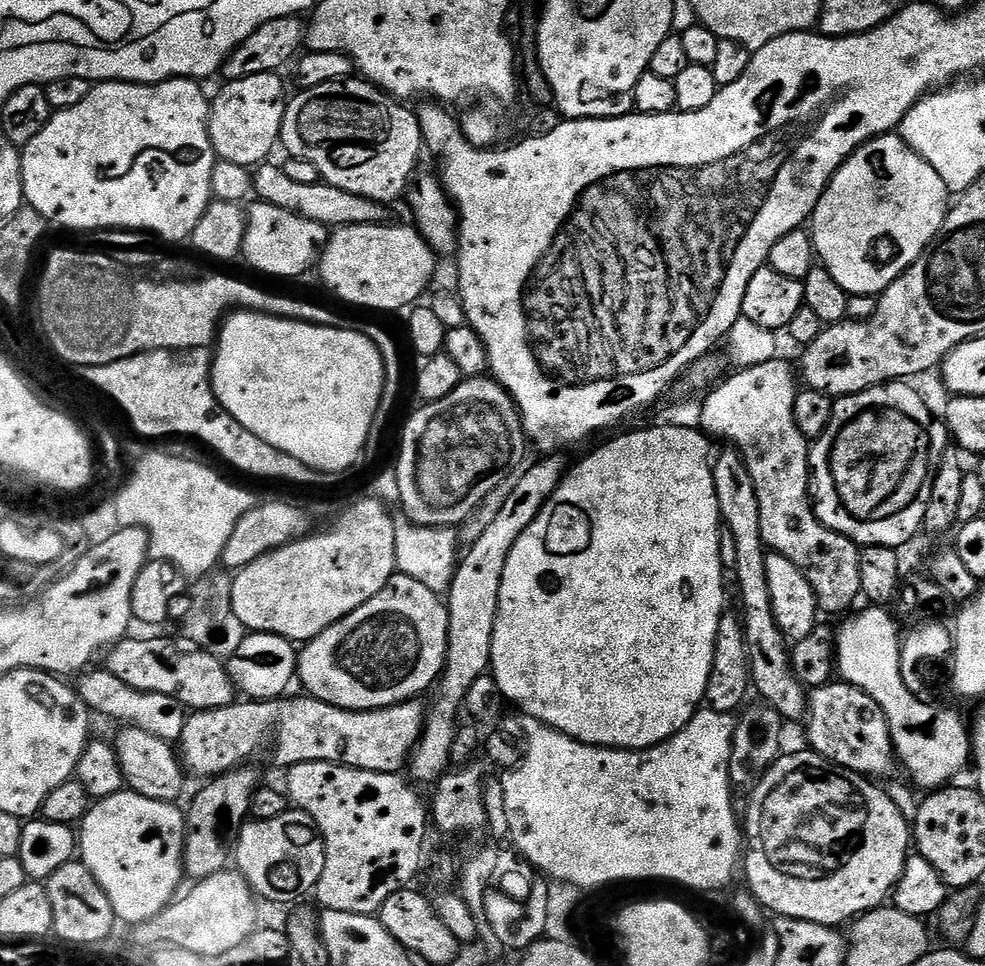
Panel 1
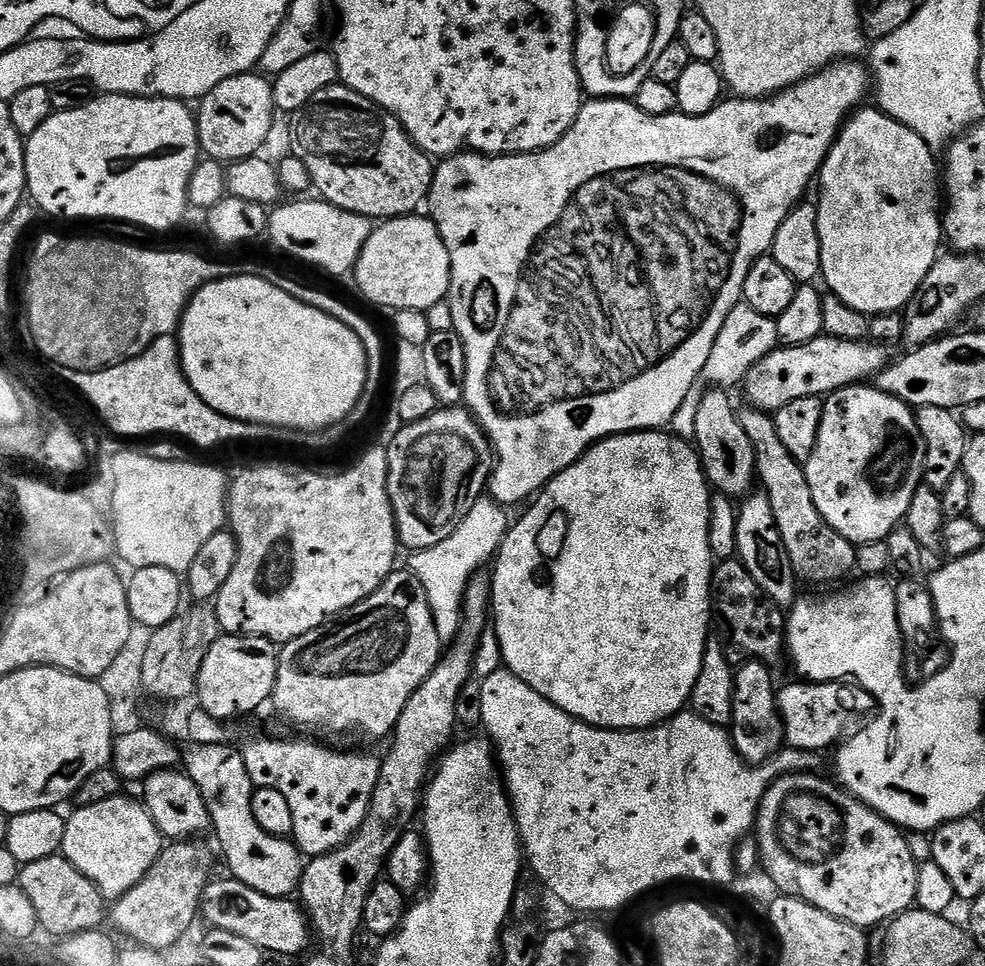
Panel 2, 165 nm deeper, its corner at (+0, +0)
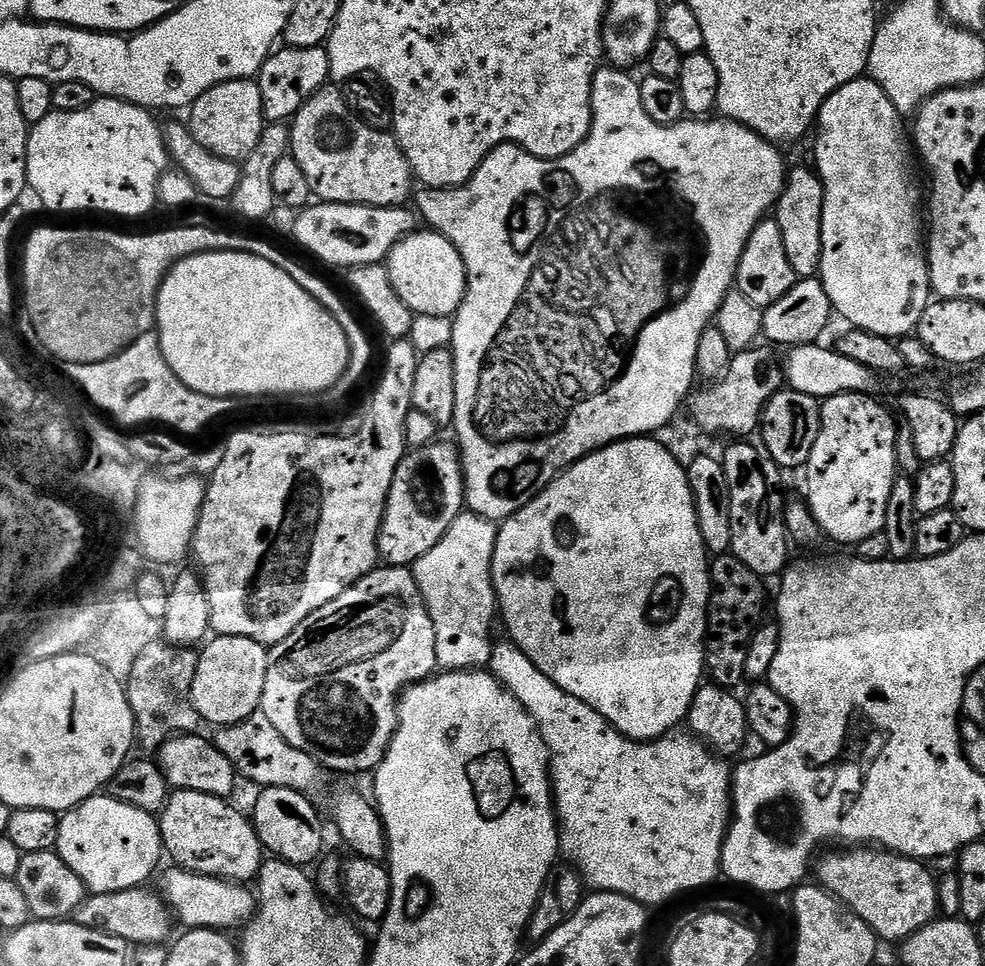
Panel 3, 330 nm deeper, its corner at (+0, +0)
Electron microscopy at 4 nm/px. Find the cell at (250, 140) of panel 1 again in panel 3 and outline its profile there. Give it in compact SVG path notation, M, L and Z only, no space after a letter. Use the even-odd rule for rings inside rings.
M255 79L231 80L219 84L202 94L190 105L190 131L194 139L215 156L227 160L243 161L258 146L260 136L266 127L262 110L262 94Z

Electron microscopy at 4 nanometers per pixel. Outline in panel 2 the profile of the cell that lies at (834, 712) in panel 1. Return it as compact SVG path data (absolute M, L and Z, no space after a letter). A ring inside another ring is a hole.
M855 682L796 683L800 684L788 684L776 692L776 705L783 724L783 739L789 748L823 753L823 748L831 749L849 734L855 733L878 708L873 696Z

